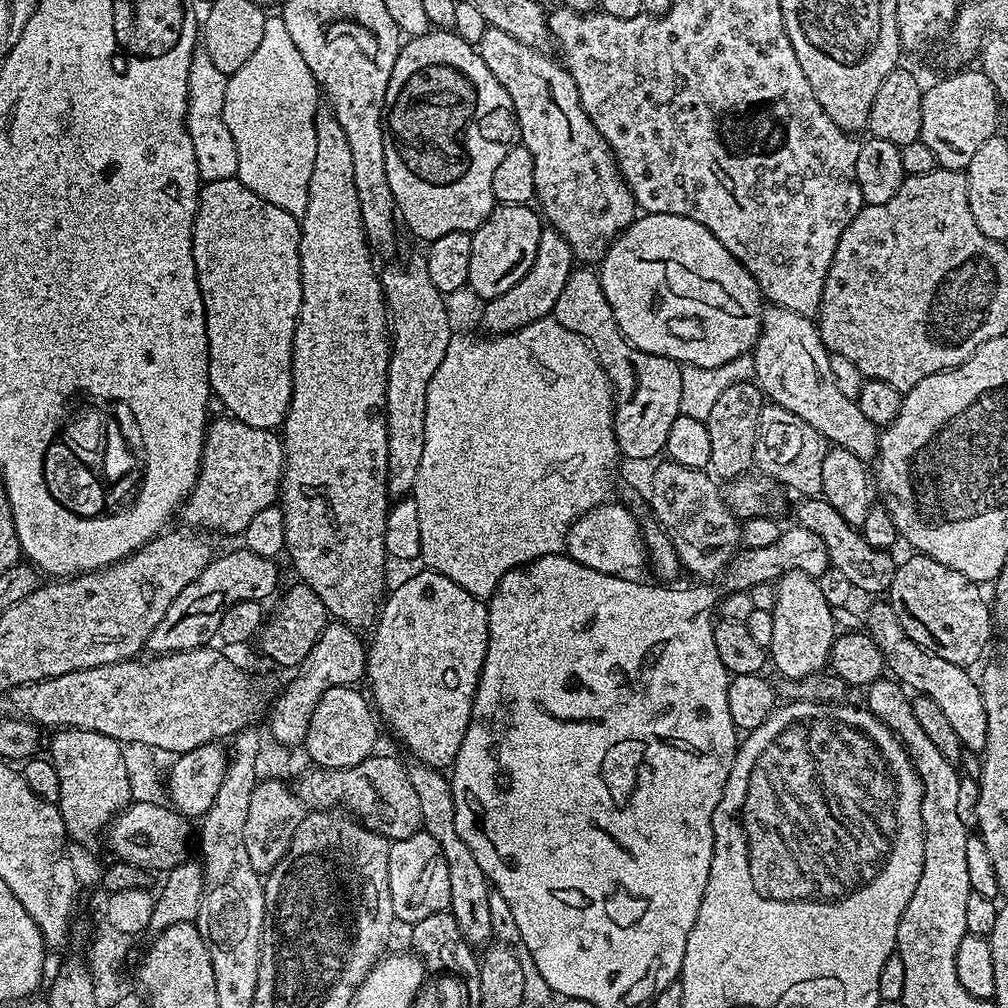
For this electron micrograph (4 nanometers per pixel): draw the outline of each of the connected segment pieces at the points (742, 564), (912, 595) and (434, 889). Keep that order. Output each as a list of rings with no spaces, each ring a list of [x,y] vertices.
[[[799,526],[785,527],[781,531],[778,542],[774,546],[762,546],[761,548],[744,548],[737,551],[736,556],[725,568],[722,577],[723,591],[746,592],[749,588],[759,584],[771,584],[779,581],[786,572],[805,572],[811,576],[823,577],[824,571],[829,571],[828,551],[826,542],[814,534],[814,530],[806,530]]]
[[[912,554],[905,564],[901,563],[897,567],[894,582],[890,582],[886,599],[892,603],[890,612],[896,616],[902,629],[918,646],[949,662],[971,666],[970,664],[987,650],[988,639],[991,638],[992,632],[994,633],[990,604],[986,596],[984,600],[980,588],[981,585],[977,581],[958,574],[958,570],[950,570],[950,566],[942,566],[942,562],[929,556]]]
[[[419,830],[408,838],[389,843],[388,877],[390,902],[394,902],[394,914],[401,925],[411,926],[448,908],[450,874],[446,870],[446,858],[442,858],[442,846],[428,832]]]

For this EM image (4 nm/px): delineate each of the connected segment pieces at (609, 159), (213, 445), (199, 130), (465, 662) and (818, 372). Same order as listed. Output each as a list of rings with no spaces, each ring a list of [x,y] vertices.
[[[488,27],[486,34],[482,36],[482,42],[478,45],[478,51],[490,74],[494,74],[498,82],[502,82],[506,94],[510,94],[510,102],[514,102],[520,127],[520,140],[523,147],[528,148],[530,154],[534,154],[535,203],[543,219],[557,232],[561,232],[566,242],[570,242],[572,255],[577,261],[603,260],[612,241],[637,219],[638,209],[624,175],[616,165],[616,153],[602,138],[602,134],[598,134],[586,110],[582,110],[574,78],[563,63],[556,61],[555,64],[547,56],[547,51],[526,46],[518,42],[518,38],[510,38],[510,34],[502,34],[502,30],[497,28]]]
[[[235,418],[211,421],[204,438],[204,454],[200,462],[200,474],[196,487],[186,500],[188,520],[192,524],[201,524],[204,528],[221,528],[224,532],[243,533],[244,528],[258,514],[258,510],[269,507],[277,499],[284,471],[285,445],[275,431],[267,428],[255,428]]]
[[[198,50],[192,55],[188,79],[188,133],[190,142],[194,142],[194,158],[198,158],[198,174],[204,182],[233,179],[238,170],[238,146],[234,146],[234,138],[230,138],[230,130],[226,130],[222,118],[227,81],[228,77],[222,74],[222,70],[210,62],[208,52]]]
[[[431,570],[419,571],[414,573],[409,580],[402,581],[393,592],[391,589],[387,593],[378,613],[374,631],[371,633],[371,635],[373,634],[372,644],[370,640],[370,647],[366,652],[366,676],[367,679],[372,679],[372,692],[376,695],[377,704],[375,704],[375,707],[378,712],[378,707],[380,707],[381,714],[388,719],[388,724],[396,731],[397,738],[416,755],[415,759],[421,764],[427,764],[429,768],[448,770],[451,769],[452,763],[456,761],[458,746],[462,746],[462,738],[466,738],[466,726],[470,722],[474,694],[478,686],[482,662],[486,658],[486,650],[488,649],[488,606],[481,597],[462,590],[462,586],[458,586],[458,582]]]
[[[769,307],[756,340],[755,356],[756,380],[771,403],[798,414],[802,422],[810,422],[829,445],[850,450],[865,462],[877,455],[878,425],[870,422],[859,403],[840,389],[832,369],[833,357],[824,346],[819,327],[809,317],[786,308]]]

